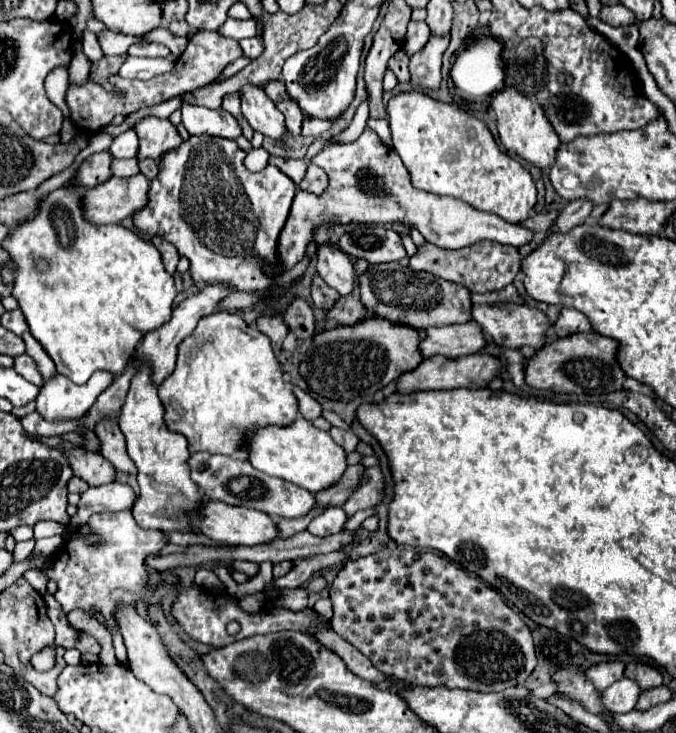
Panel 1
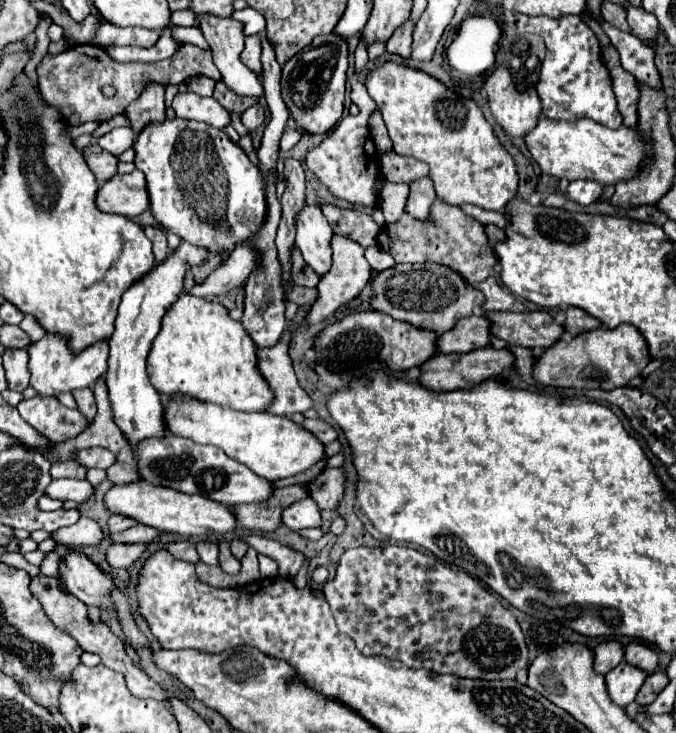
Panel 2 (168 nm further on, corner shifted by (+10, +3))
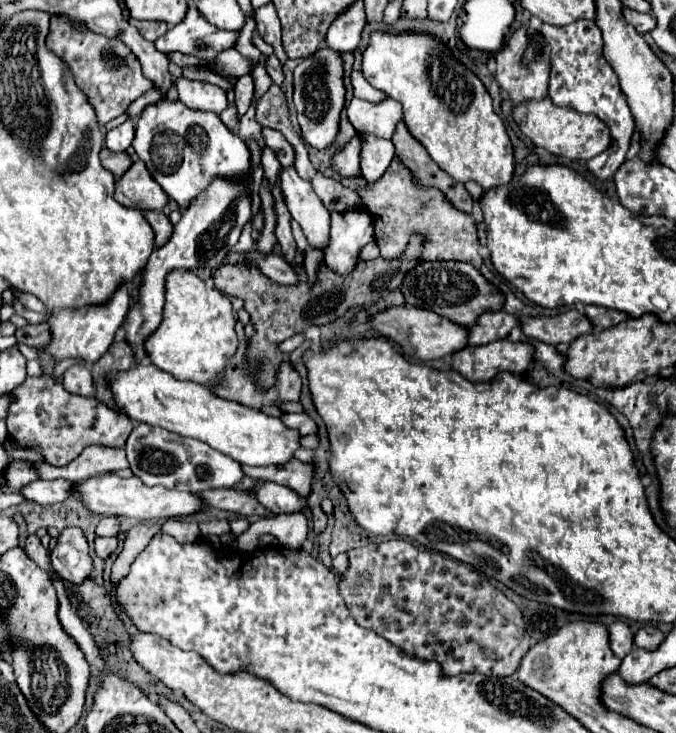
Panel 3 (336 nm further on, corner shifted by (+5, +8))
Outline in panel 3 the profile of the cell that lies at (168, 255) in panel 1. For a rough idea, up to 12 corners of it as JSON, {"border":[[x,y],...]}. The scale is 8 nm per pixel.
{"border":[[145,212],[155,232],[155,244],[163,246],[173,232],[169,216]]}

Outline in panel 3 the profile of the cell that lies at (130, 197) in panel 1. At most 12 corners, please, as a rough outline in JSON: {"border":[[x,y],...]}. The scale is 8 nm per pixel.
{"border":[[141,160],[117,178],[115,198],[137,210],[163,210],[169,196]]}

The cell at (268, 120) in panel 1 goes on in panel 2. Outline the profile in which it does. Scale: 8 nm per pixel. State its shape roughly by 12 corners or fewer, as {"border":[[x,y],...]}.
{"border":[[200,15],[222,81],[240,97],[260,99],[262,85],[240,61],[242,25]]}

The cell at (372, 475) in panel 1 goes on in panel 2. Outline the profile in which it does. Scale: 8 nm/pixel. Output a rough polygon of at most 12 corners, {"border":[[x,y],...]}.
{"border":[[328,467],[308,485],[322,511],[336,511],[344,497],[344,469]]}

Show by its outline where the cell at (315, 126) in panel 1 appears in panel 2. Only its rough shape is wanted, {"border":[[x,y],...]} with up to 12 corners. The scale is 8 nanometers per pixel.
{"border":[[286,129],[282,151],[292,149],[300,141],[298,129]]}

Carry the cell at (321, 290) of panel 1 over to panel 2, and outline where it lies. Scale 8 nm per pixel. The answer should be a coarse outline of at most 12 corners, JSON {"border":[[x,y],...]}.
{"border":[[294,251],[292,279],[300,287],[316,287],[320,277]]}

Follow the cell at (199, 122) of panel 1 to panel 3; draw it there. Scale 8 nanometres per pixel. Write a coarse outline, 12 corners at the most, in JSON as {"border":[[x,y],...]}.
{"border":[[175,80],[179,100],[195,110],[219,114],[225,90],[207,82]]}

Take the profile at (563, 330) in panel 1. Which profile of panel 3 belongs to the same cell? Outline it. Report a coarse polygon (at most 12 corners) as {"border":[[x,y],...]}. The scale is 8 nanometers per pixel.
{"border":[[585,306],[595,330],[615,326],[629,318],[625,312]]}

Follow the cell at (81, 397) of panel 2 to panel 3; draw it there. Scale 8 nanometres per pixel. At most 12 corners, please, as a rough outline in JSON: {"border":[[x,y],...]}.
{"border":[[85,364],[63,372],[63,388],[93,396],[93,376]]}

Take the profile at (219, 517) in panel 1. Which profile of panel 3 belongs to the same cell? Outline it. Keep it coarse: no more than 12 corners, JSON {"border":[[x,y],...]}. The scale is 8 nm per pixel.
{"border":[[101,474],[73,484],[89,512],[167,520],[191,516],[191,492]]}

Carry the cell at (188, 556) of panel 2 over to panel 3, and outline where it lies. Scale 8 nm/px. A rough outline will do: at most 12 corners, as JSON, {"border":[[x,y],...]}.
{"border":[[167,520],[163,532],[181,544],[201,536],[193,520]]}

